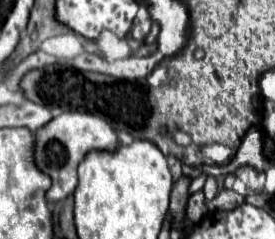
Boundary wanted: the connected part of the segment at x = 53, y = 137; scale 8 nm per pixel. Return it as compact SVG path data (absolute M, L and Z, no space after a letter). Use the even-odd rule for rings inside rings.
M65 112L53 118L41 130L37 130L35 136L37 136L37 148L35 148L37 166L53 180L53 186L47 192L49 202L59 202L69 194L73 194L73 190L77 188L77 166L89 152L93 150L115 152L121 144L115 128L107 120L87 112Z

